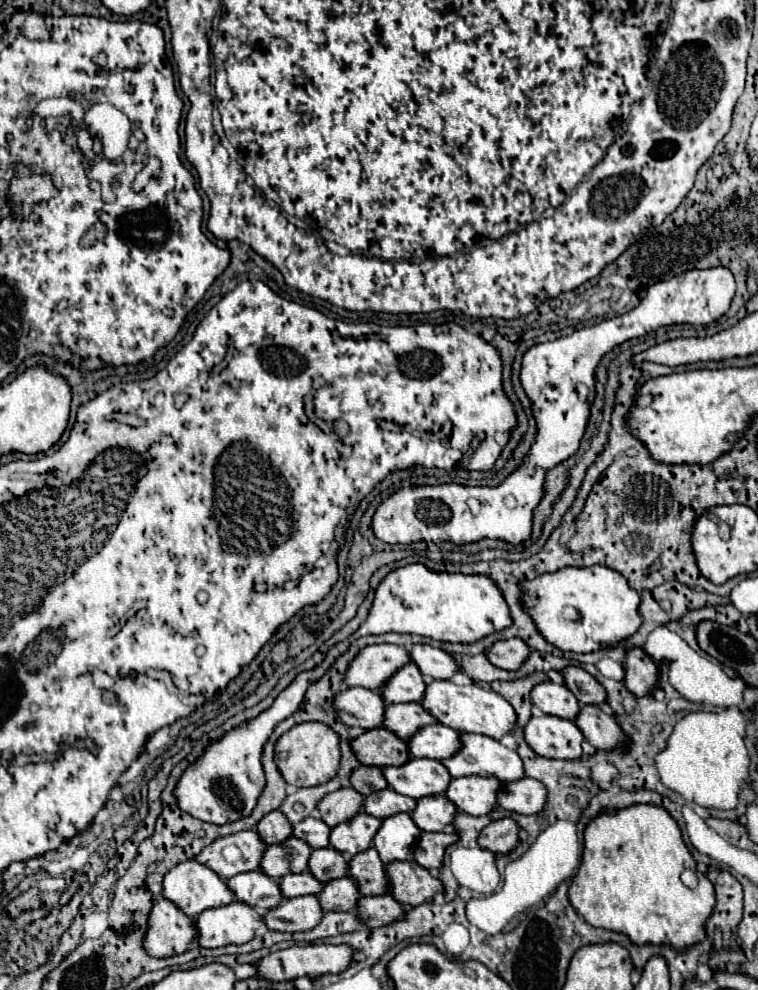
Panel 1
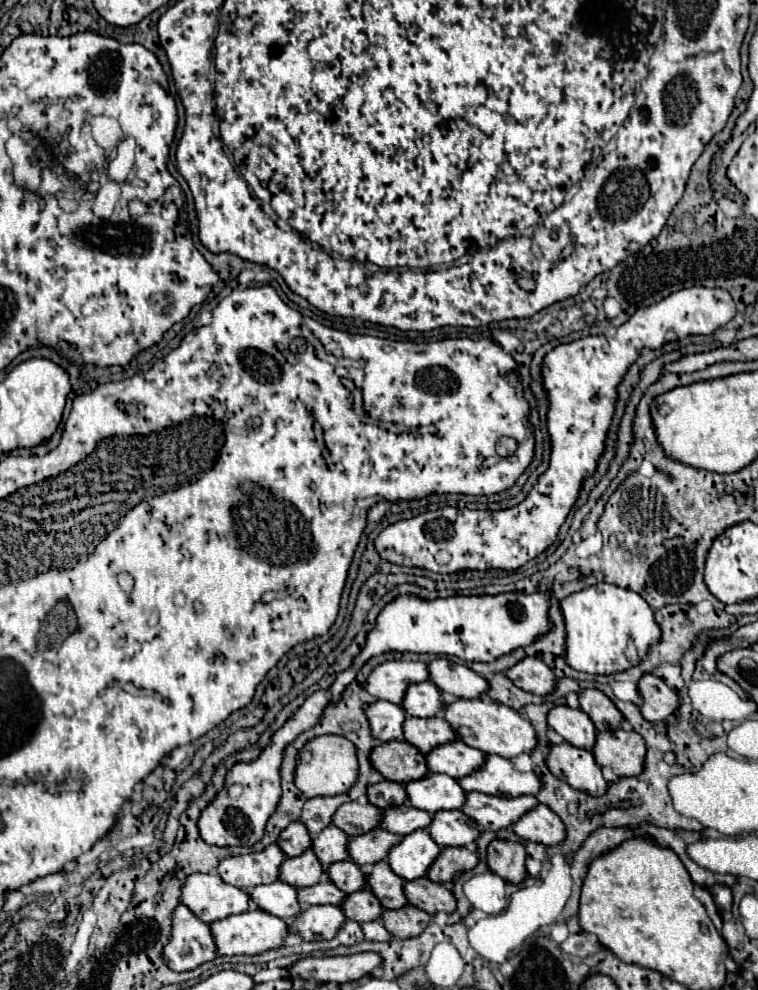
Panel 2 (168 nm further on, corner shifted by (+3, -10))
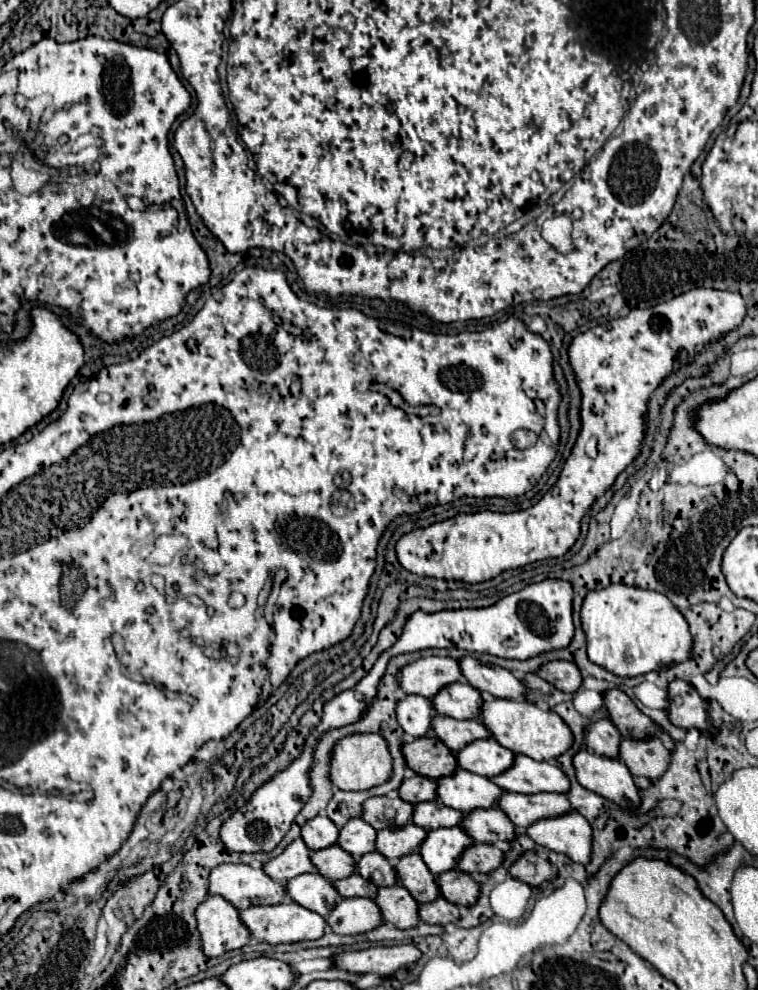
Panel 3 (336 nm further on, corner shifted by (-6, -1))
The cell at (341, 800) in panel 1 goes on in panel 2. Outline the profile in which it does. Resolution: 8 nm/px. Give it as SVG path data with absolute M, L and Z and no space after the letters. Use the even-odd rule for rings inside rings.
M342 803L334 817L332 817L332 825L336 825L338 829L342 829L346 835L354 837L354 835L362 835L372 831L374 827L380 825L382 819L382 811L370 803L360 805L360 803Z

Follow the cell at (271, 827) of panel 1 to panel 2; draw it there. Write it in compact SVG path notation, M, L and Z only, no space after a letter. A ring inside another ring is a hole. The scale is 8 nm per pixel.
M294 821L280 833L276 843L282 849L282 853L286 853L288 857L296 857L304 849L310 847L310 835L308 835L306 827L300 821Z

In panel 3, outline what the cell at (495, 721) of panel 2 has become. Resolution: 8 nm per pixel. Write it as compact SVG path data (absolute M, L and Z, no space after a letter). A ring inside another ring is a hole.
M489 698L481 706L481 722L493 732L495 740L515 754L525 754L533 760L555 760L573 744L573 732L551 710L541 710L527 700L499 700Z

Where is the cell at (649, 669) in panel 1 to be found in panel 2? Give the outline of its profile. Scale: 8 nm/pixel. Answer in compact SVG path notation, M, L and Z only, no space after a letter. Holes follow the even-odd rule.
M644 673L640 677L638 693L642 697L640 713L652 723L664 721L678 707L678 693L652 673Z

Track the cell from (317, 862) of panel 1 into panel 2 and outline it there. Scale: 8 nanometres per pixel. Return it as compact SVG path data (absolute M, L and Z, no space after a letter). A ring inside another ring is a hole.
M350 859L346 861L338 861L338 863L332 863L328 869L326 869L326 875L328 879L344 893L354 893L358 889L364 887L366 883L366 875L360 871L360 867L356 863L352 863Z

